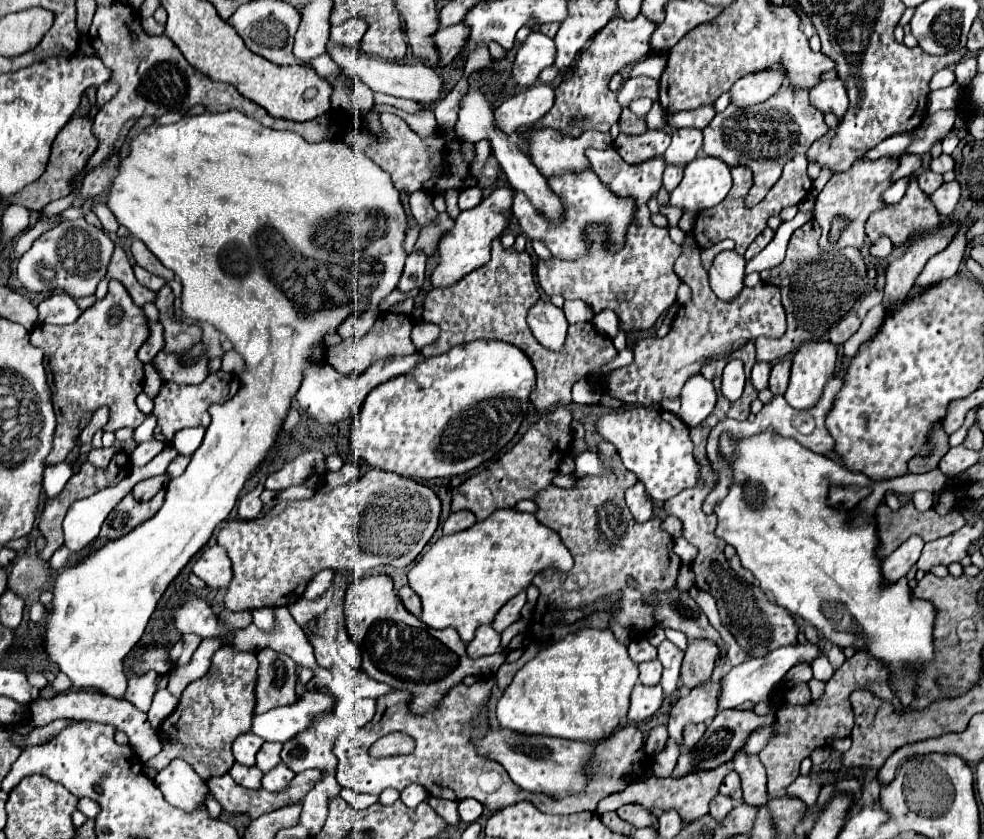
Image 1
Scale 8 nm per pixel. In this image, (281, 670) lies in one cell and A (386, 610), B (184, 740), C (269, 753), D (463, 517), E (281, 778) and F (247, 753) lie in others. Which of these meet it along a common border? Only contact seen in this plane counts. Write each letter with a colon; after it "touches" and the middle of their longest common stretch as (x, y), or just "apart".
A: apart
B: touches (255, 681)
C: apart
D: apart
E: apart
F: apart

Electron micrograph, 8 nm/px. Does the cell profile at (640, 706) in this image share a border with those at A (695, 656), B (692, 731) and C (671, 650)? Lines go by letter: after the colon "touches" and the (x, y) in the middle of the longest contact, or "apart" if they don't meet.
A: apart
B: apart
C: touches (662, 689)

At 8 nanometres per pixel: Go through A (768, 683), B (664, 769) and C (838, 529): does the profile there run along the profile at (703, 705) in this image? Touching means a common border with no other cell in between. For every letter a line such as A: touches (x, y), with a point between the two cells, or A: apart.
A: touches (720, 694)
B: touches (673, 740)
C: apart

